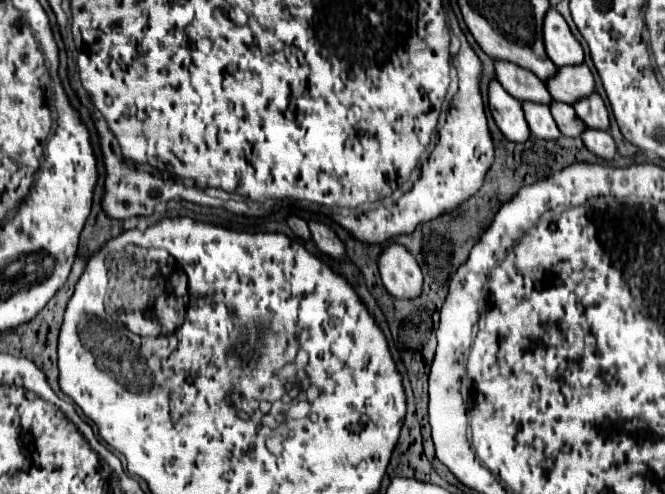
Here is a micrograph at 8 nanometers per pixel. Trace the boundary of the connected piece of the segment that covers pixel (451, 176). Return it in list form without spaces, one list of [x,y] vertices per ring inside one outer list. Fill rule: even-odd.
[[[462,38],[462,48],[460,48],[458,56],[454,58],[454,66],[458,70],[460,88],[450,102],[448,120],[437,134],[436,150],[422,164],[422,172],[420,172],[422,180],[418,180],[414,184],[414,190],[406,192],[394,204],[376,204],[374,208],[370,208],[370,216],[368,214],[360,214],[356,218],[352,216],[350,218],[352,224],[348,224],[348,220],[346,220],[344,228],[356,240],[360,240],[364,244],[384,244],[386,240],[390,240],[394,236],[412,234],[418,224],[440,218],[448,212],[454,212],[460,204],[464,204],[470,196],[474,196],[480,190],[484,176],[494,162],[494,142],[492,142],[492,134],[488,128],[484,100],[482,100],[482,92],[480,92],[482,62],[476,56],[476,52],[470,48],[466,38]]]

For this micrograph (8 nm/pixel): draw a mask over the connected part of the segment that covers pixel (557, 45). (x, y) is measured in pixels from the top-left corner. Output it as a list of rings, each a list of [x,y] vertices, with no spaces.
[[[554,8],[544,18],[544,44],[546,54],[558,68],[584,62],[584,50],[580,42],[574,38],[570,26]]]

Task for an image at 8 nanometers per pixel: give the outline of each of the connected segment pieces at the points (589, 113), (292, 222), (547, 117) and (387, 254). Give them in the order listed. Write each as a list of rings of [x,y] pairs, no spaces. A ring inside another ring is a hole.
[[[592,94],[588,98],[582,98],[574,104],[580,120],[584,120],[584,124],[588,128],[596,128],[596,130],[608,130],[610,128],[610,118],[608,118],[608,110],[604,100],[598,94]]]
[[[290,216],[288,218],[288,226],[290,226],[290,230],[298,236],[298,238],[302,238],[302,240],[310,240],[310,230],[308,230],[308,224],[302,220],[302,218],[298,218],[298,216]]]
[[[522,104],[526,122],[530,124],[530,130],[540,140],[558,140],[562,134],[550,114],[550,108],[544,108],[544,104]]]
[[[390,244],[384,248],[378,266],[384,288],[396,300],[416,300],[422,294],[422,270],[404,246]]]

